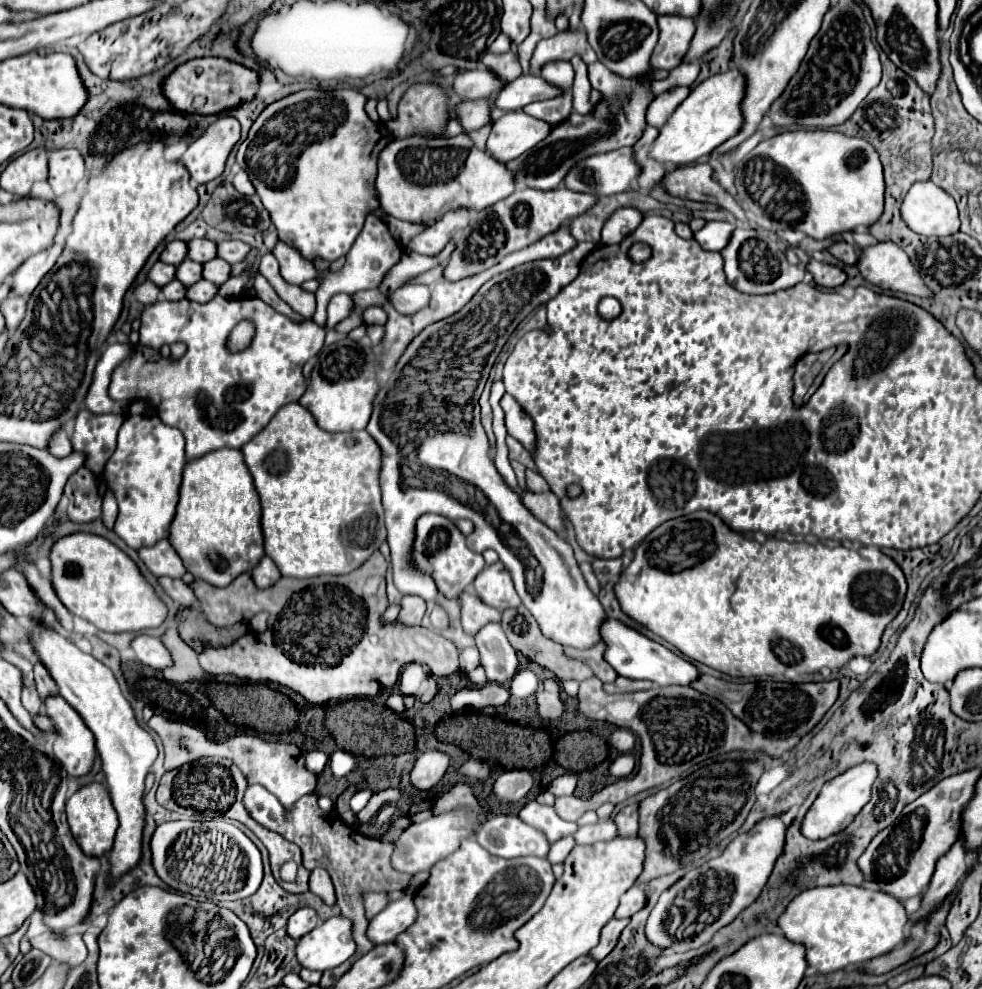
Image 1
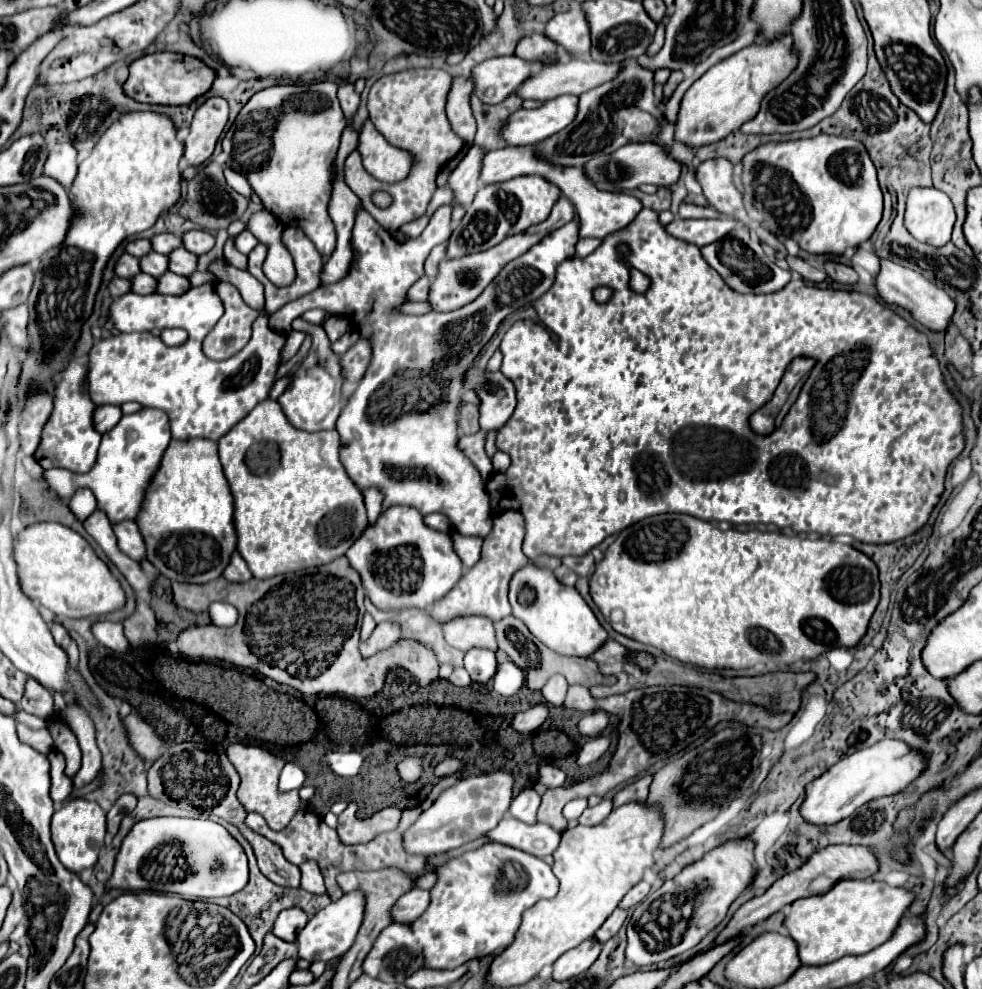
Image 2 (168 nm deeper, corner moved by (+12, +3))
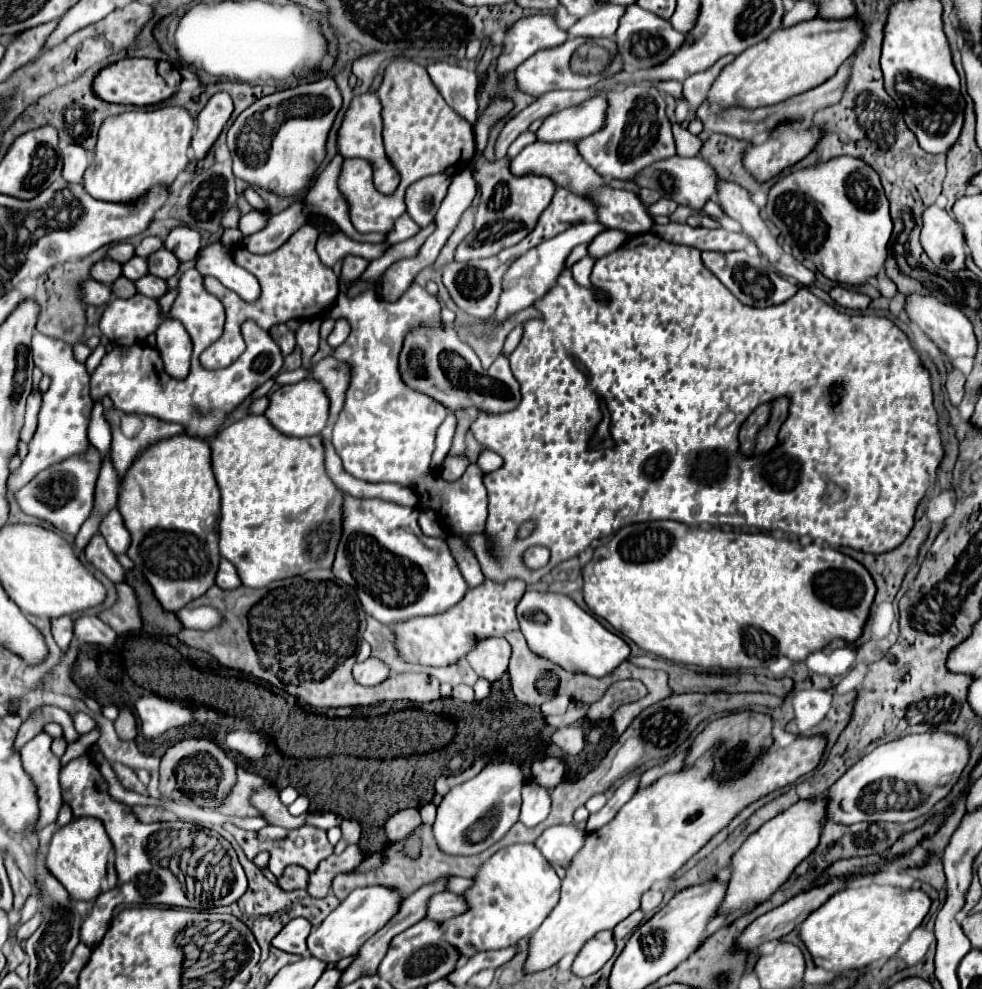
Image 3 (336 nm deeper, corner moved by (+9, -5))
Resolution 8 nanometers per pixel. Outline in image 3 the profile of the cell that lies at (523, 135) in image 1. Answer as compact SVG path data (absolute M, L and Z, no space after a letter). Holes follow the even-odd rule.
M595 96L577 106L553 112L543 120L535 136L541 142L559 142L559 140L577 142L585 136L591 136L603 126L605 108L607 108L605 98Z

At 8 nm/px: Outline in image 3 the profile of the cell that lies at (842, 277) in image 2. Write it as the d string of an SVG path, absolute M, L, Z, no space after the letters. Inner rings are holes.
M833 286L829 294L837 304L841 304L845 308L867 308L867 304L871 302L871 298L867 294L849 290L845 286Z

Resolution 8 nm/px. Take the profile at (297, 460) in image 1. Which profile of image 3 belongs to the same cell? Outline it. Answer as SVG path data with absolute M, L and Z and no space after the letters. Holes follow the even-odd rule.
M251 414L251 416L245 416L243 420L237 420L237 422L229 424L227 428L223 428L219 432L219 436L211 442L211 452L213 452L211 454L213 456L213 472L215 472L219 490L221 490L221 524L219 524L221 540L219 540L219 548L221 548L221 556L235 564L243 586L265 588L273 580L283 580L283 578L299 576L299 574L315 570L315 568L331 568L333 566L337 544L339 544L341 534L343 534L343 492L327 476L327 470L325 470L325 446L323 446L323 438L321 436L315 436L315 438L291 438L291 436L285 436L279 430L275 430L275 426L269 422L269 418L265 414L261 414L261 416Z

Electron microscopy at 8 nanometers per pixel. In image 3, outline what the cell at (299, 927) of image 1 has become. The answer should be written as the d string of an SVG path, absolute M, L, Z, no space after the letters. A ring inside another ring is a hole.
M295 918L291 924L287 924L287 928L283 928L283 932L279 932L279 936L275 936L273 946L283 950L283 952L291 952L291 954L307 954L307 946L305 940L309 936L311 924L303 918Z

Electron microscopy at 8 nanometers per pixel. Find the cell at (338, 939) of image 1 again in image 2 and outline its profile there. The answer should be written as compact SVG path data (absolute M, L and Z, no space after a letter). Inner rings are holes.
M348 892L344 894L340 900L330 902L326 908L322 908L314 918L310 918L310 922L298 932L298 946L300 946L300 954L298 958L308 960L308 962L316 962L316 960L332 960L332 956L344 956L350 946L356 940L358 928L364 920L364 906L366 906L366 896L364 892Z

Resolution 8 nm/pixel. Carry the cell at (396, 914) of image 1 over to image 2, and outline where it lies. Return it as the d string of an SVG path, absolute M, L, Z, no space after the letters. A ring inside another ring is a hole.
M414 888L412 892L406 892L396 902L396 908L392 908L392 918L394 918L394 922L412 924L416 918L420 918L424 914L428 904L430 904L430 890Z

